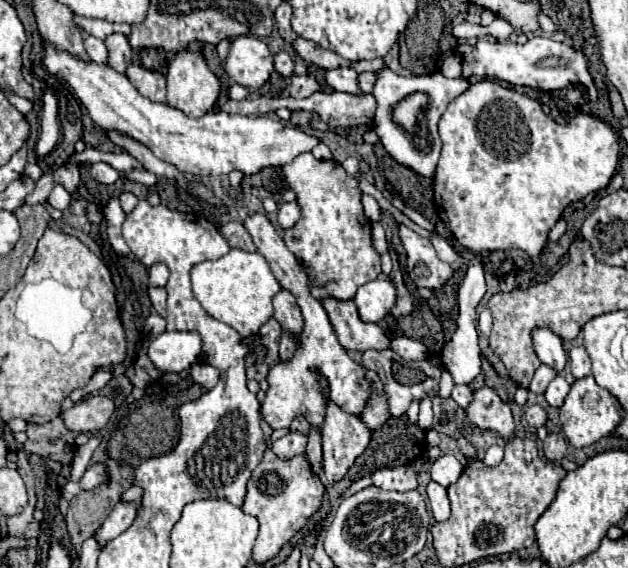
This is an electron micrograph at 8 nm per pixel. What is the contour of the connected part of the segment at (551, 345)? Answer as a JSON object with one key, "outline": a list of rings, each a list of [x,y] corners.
{"outline":[[[534,329],[532,331],[532,341],[534,341],[534,351],[538,359],[556,371],[562,371],[566,365],[566,353],[562,347],[562,339],[552,333],[550,329]]]}

